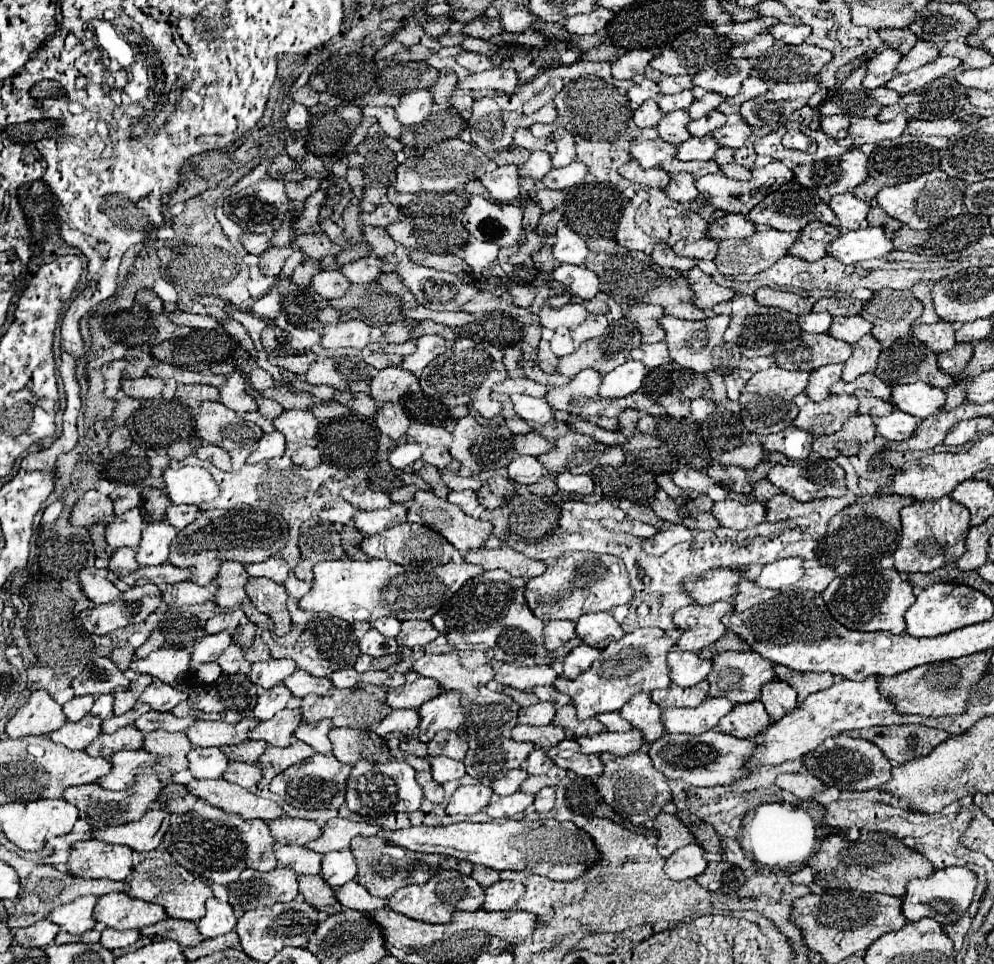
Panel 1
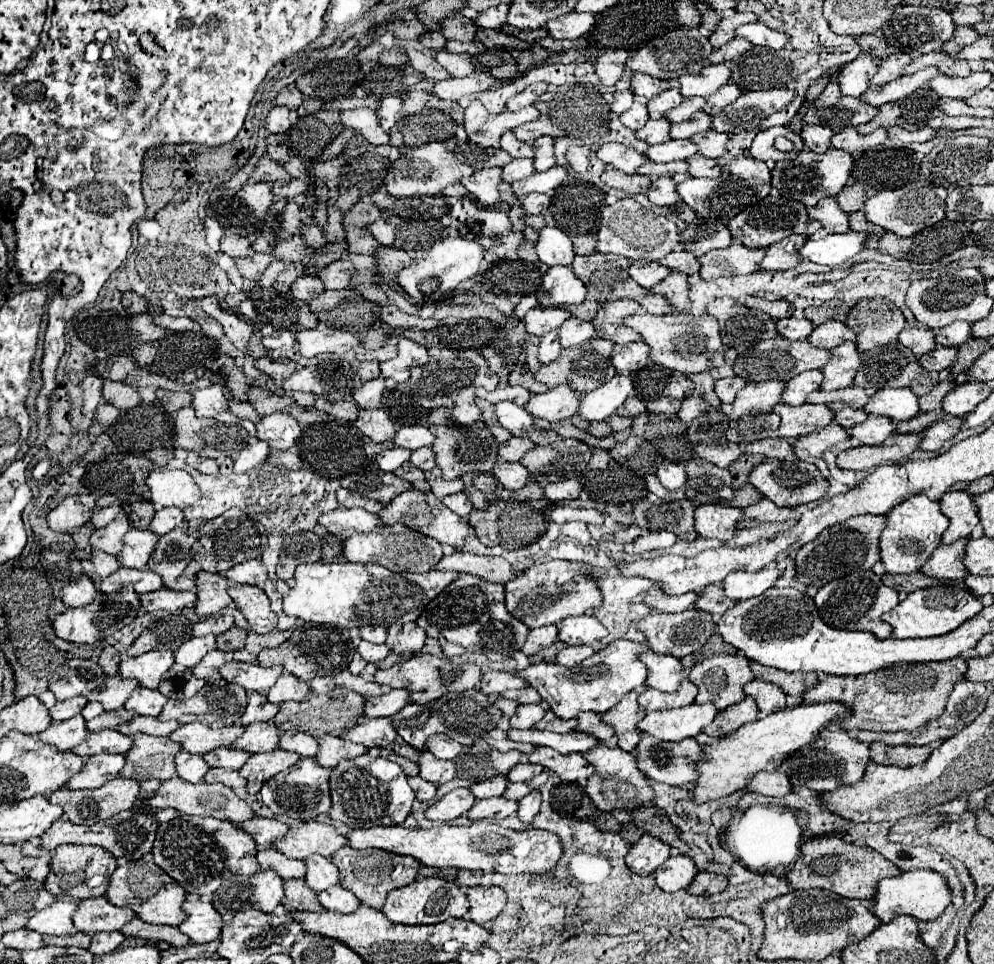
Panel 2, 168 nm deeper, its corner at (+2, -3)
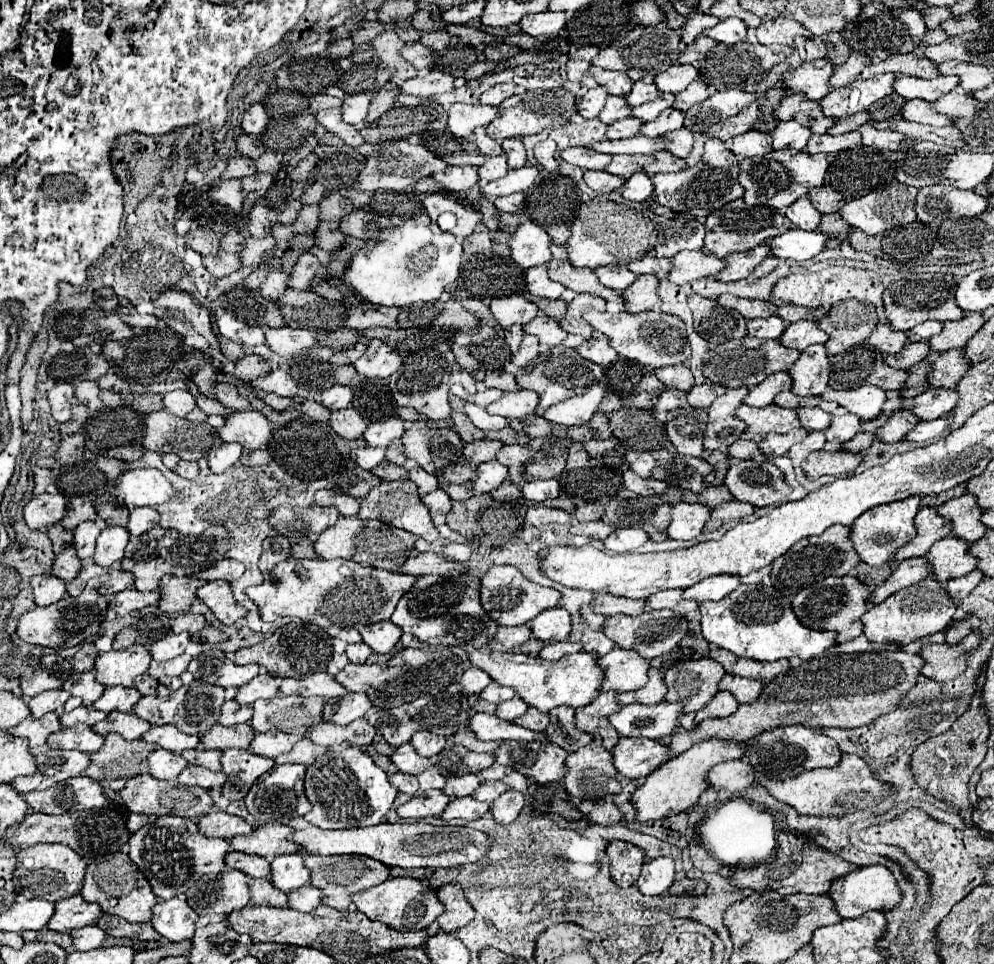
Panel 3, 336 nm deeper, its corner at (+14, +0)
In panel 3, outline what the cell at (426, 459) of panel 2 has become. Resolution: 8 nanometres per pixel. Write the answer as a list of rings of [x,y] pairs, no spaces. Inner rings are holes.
[[[393,440],[393,442],[387,446],[385,458],[387,458],[389,462],[393,462],[393,464],[399,464],[399,466],[405,464],[407,458],[403,456],[403,444],[401,444],[401,440]]]

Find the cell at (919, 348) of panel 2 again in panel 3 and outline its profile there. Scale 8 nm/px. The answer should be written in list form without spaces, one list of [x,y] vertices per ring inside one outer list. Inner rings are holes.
[[[877,308],[876,312],[879,317],[879,323],[876,329],[871,332],[871,336],[867,338],[867,343],[883,355],[899,353],[908,343],[905,332],[892,330],[890,324],[881,324],[881,312]]]

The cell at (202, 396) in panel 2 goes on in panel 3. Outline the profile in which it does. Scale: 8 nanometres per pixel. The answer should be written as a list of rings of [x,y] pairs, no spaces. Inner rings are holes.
[[[173,390],[163,396],[165,410],[173,412],[179,418],[185,418],[195,408],[195,398],[187,390]]]

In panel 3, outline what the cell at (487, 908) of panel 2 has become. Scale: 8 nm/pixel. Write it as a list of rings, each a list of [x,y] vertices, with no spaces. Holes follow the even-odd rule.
[[[447,884],[435,890],[441,904],[445,906],[443,914],[437,918],[439,928],[443,932],[455,932],[469,924],[475,918],[475,910],[469,906],[469,902],[463,896],[463,890],[459,884]]]

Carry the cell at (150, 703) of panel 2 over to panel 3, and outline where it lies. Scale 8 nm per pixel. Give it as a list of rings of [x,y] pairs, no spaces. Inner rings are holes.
[[[111,686],[111,688],[105,688],[103,696],[93,704],[93,708],[101,710],[101,712],[113,712],[113,710],[131,712],[139,698],[141,698],[141,694],[135,688]]]

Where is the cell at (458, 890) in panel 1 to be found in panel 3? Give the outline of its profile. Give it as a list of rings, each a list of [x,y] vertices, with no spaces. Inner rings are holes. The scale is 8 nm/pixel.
[[[415,878],[385,880],[379,886],[373,886],[369,890],[357,892],[355,896],[351,896],[351,902],[367,918],[383,922],[383,924],[387,924],[387,926],[391,926],[391,928],[395,928],[399,932],[423,930],[425,926],[429,926],[443,912],[443,906],[437,900],[437,896],[427,886],[423,886],[419,880],[415,880]]]

